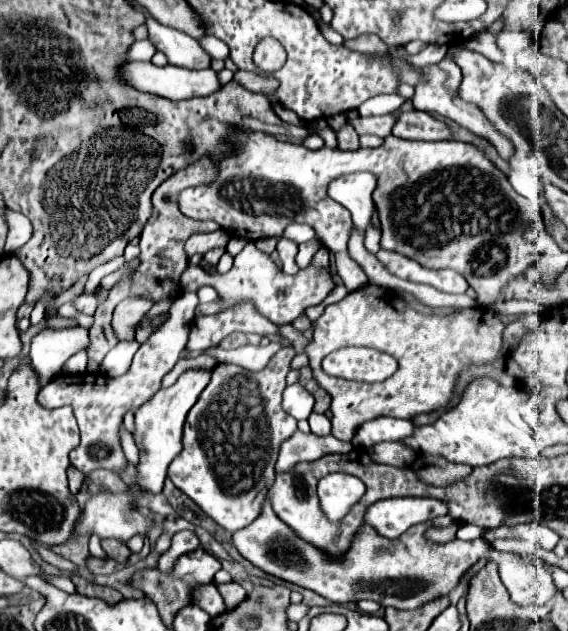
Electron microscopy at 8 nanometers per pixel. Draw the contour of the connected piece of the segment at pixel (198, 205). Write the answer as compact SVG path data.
M233 130L233 134L235 140L231 140L231 150L217 160L217 178L211 184L185 190L179 198L179 208L185 216L215 220L229 236L255 242L267 236L281 236L283 228L291 222L307 222L319 240L323 240L325 248L341 250L341 244L347 244L349 240L353 222L347 208L327 196L327 186L331 180L351 172L371 172L377 176L373 200L379 210L381 248L399 252L429 270L457 270L475 290L479 302L495 304L505 282L533 264L533 258L537 258L535 242L543 236L543 230L547 232L541 209L531 208L529 200L511 188L507 176L497 170L481 150L465 142L413 142L387 136L385 144L379 148L343 152L327 146L309 150L301 144L281 142L265 132Z

